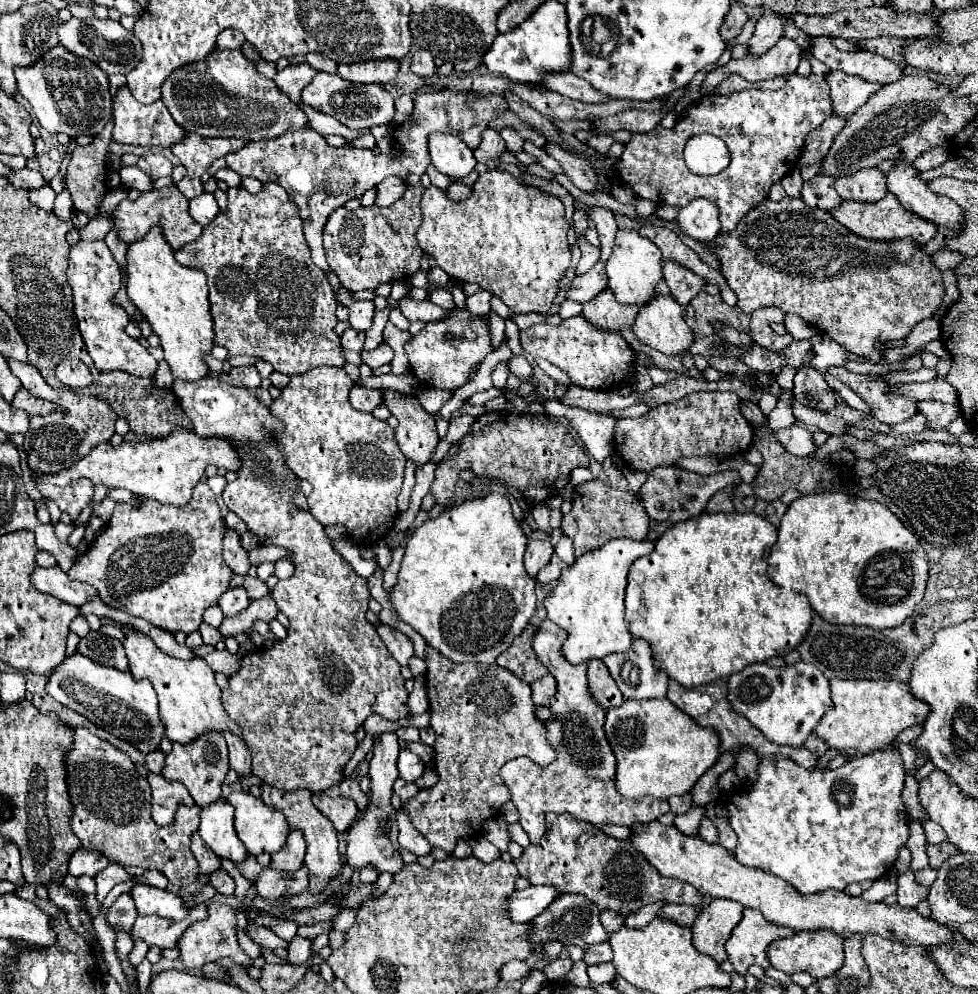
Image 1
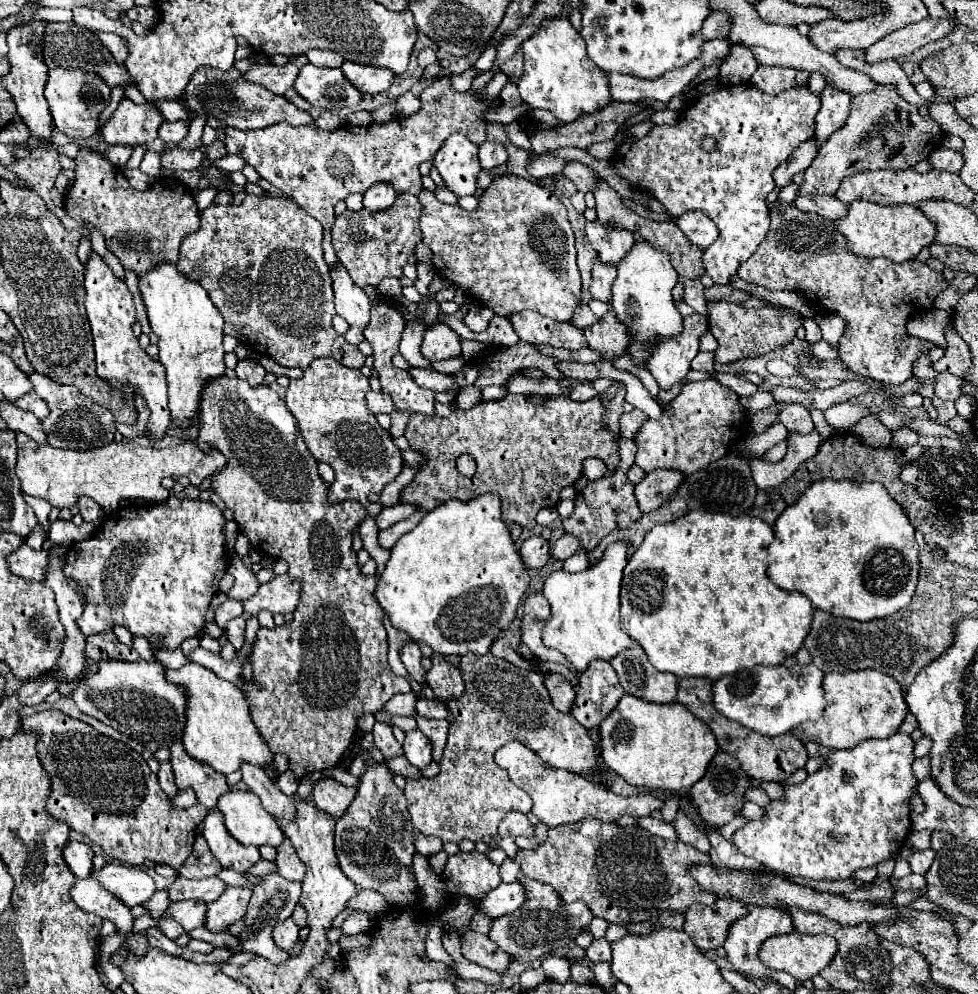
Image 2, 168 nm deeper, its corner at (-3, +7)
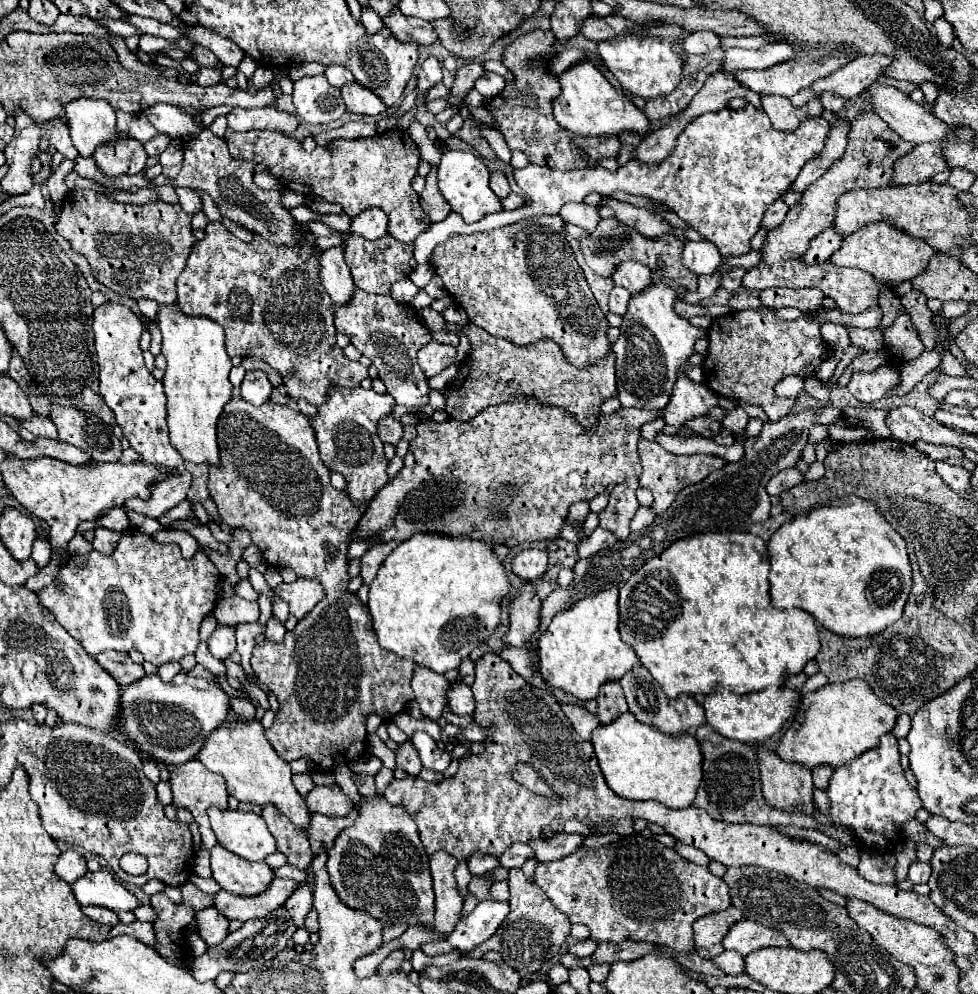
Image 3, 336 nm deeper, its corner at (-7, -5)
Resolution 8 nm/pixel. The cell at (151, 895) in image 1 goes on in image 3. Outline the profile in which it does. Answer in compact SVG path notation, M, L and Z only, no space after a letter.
M100 868L98 872L86 872L70 888L80 906L94 904L114 912L134 910L136 906L140 906L136 896L130 894L118 880L114 880L114 876L106 868Z

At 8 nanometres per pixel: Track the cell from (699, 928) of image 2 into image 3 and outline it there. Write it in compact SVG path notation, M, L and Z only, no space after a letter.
M726 908L718 912L710 912L694 922L694 942L696 942L696 954L710 960L716 954L724 952L722 938L730 930L732 924L744 920L744 914L738 908Z

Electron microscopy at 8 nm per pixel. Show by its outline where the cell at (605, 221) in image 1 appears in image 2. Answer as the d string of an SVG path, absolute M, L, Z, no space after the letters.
M587 221L585 231L593 248L598 250L600 258L606 260L606 264L618 264L634 244L632 232L624 228L606 230L598 221Z

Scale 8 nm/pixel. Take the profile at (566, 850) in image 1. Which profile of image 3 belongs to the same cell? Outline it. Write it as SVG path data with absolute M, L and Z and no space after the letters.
M642 834L624 838L616 846L602 846L598 850L578 848L556 862L540 862L534 872L534 884L550 896L554 906L562 910L570 922L586 924L592 932L592 938L598 942L642 940L670 948L674 952L694 952L692 922L708 912L730 906L728 886L722 878L710 874L706 866L696 866L682 858L676 850L670 850L654 838L646 838Z

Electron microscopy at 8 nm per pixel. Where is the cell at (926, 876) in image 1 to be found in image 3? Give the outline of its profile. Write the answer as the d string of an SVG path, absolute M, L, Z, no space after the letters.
M914 862L910 866L910 872L908 872L908 878L914 882L914 884L922 884L922 882L928 882L930 878L930 864L926 862Z

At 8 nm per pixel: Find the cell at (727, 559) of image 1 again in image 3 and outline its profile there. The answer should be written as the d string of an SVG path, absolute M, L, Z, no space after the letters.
M708 532L708 534L696 534L690 538L684 538L680 542L674 542L670 548L666 548L660 556L648 560L640 570L636 570L630 580L620 588L620 598L618 598L618 608L620 608L620 636L622 640L632 646L642 662L642 666L652 674L652 678L662 686L664 694L668 698L676 698L680 694L690 694L690 696L706 696L708 692L734 692L734 694L748 694L748 692L758 692L766 690L770 686L780 686L786 682L788 676L800 674L806 662L814 660L820 642L818 642L818 628L812 616L804 610L776 610L770 602L768 594L768 550L766 542L760 536L754 536L750 532L734 532L734 534L720 534L720 532Z

